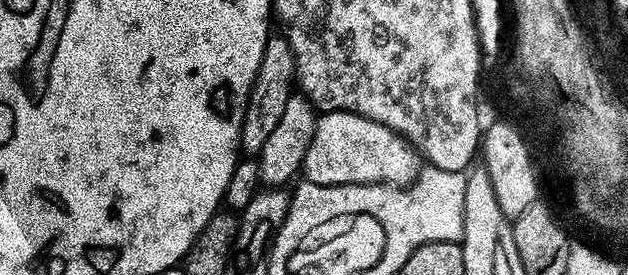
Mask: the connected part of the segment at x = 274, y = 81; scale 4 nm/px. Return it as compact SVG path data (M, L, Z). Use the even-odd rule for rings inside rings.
M272 33L265 44L265 52L261 56L259 71L255 77L241 124L239 145L244 155L257 156L261 152L261 148L265 148L265 140L269 140L273 128L277 128L281 115L285 112L285 104L289 104L296 86L293 52L282 33Z

